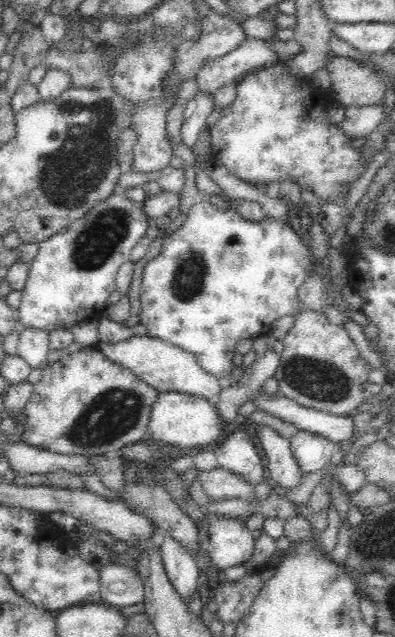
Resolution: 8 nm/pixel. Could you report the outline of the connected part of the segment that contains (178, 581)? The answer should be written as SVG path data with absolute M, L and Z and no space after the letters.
M171 536L164 538L161 549L168 581L188 606L193 594L201 588L197 582L200 575L199 564L189 554L189 550Z

